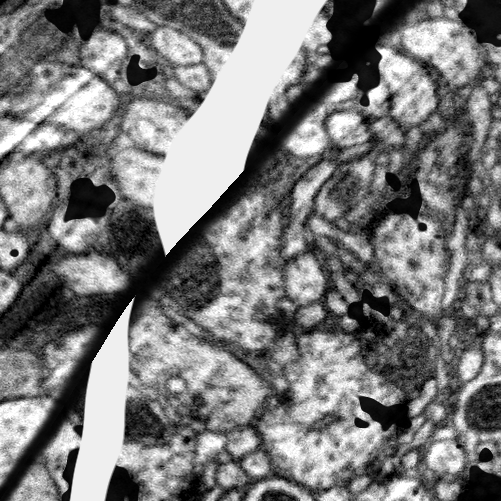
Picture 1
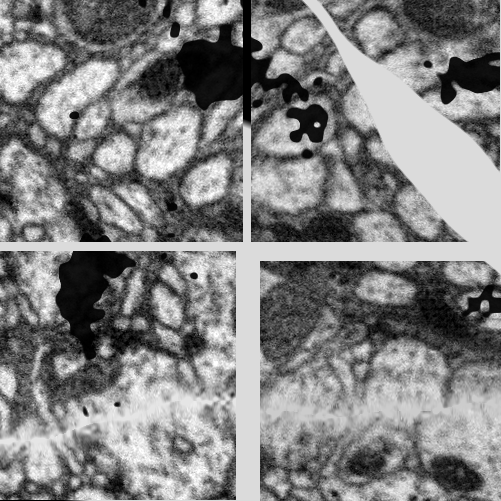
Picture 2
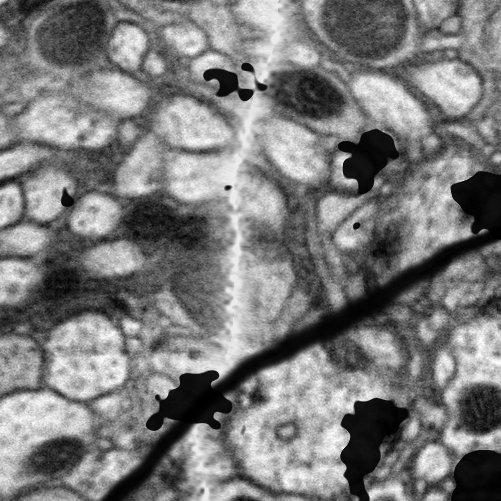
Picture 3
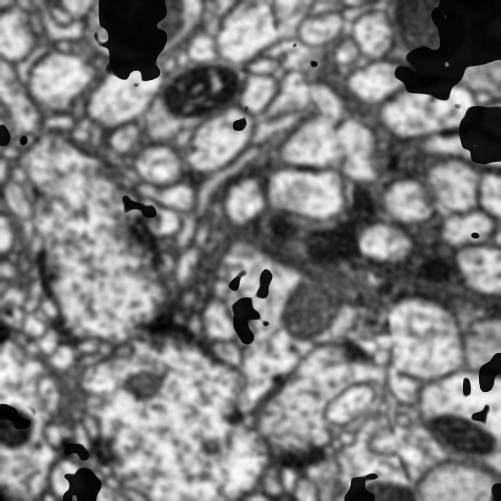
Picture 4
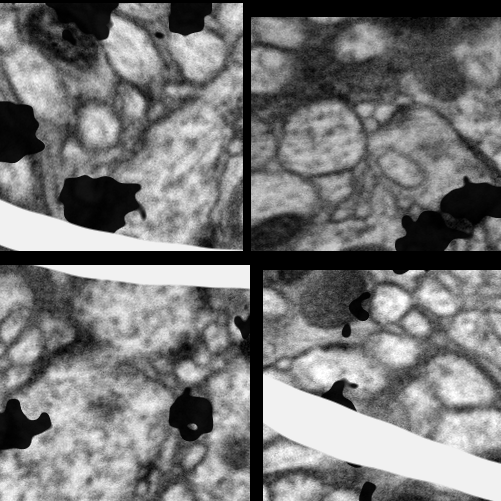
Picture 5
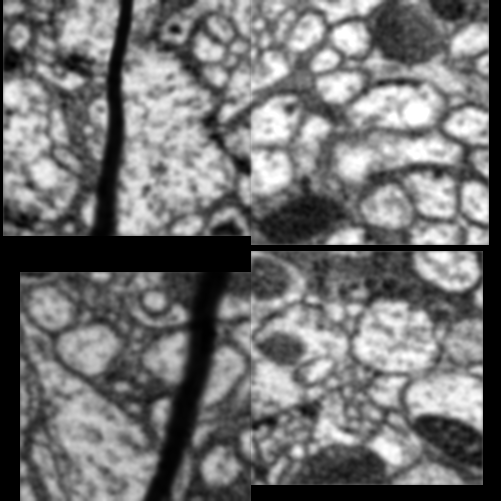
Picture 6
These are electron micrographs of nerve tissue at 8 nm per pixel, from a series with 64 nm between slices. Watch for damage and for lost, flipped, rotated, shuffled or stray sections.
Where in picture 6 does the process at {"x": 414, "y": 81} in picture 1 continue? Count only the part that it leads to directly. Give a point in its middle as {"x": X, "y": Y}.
{"x": 178, "y": 358}

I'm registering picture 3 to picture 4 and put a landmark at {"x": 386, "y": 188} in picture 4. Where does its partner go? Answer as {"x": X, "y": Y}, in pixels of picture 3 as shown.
{"x": 117, "y": 201}

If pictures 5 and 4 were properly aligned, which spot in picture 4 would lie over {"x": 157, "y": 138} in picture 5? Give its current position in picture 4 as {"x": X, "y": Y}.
{"x": 96, "y": 171}

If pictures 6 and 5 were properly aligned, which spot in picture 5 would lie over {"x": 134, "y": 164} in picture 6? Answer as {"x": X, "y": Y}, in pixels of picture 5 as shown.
{"x": 83, "y": 474}

